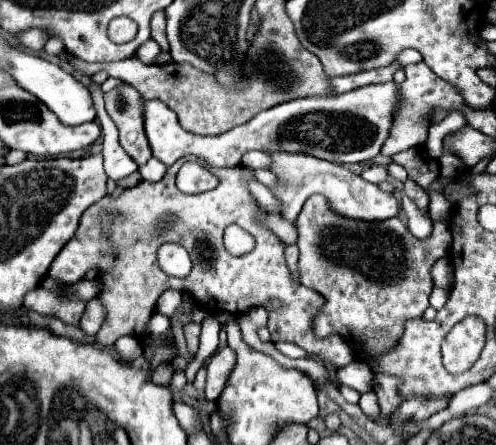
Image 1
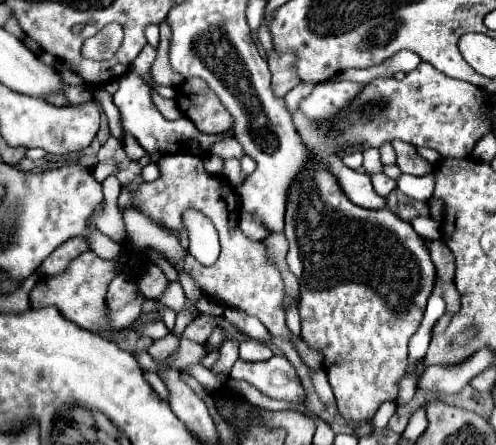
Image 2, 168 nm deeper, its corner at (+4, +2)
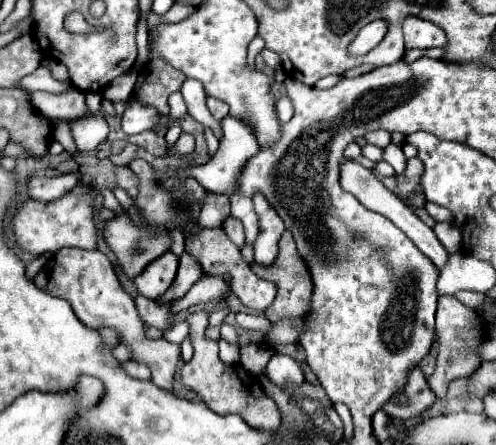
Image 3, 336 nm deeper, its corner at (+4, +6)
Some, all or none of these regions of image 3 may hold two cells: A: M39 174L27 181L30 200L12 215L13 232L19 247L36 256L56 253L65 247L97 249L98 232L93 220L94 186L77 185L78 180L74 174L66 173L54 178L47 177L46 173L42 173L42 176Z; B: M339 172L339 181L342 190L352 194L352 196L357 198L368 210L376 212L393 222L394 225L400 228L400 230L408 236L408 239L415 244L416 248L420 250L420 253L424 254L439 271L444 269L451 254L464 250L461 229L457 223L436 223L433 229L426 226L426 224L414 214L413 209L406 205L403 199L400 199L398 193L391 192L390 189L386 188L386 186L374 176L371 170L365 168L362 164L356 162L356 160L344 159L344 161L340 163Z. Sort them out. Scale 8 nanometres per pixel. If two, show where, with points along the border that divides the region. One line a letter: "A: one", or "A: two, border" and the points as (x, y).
A: two, border (77, 185), (51, 201), (45, 202), (30, 198)
B: two, border (433, 228), (435, 236), (450, 255)

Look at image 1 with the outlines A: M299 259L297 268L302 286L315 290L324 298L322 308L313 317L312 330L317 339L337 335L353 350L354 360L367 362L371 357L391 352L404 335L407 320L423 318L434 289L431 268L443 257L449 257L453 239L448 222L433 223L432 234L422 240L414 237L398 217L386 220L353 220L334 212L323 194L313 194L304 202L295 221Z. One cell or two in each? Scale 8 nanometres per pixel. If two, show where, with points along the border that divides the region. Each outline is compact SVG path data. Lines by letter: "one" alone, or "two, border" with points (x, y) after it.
A: one

